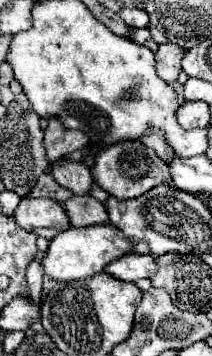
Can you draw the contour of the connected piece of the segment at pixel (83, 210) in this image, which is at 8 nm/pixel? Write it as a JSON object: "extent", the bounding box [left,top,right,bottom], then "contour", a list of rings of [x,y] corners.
{"extent":[64,196,108,226],"contour":[[[72,196],[64,202],[64,210],[70,218],[70,226],[90,226],[108,222],[108,214],[104,214],[104,204],[92,196]]]}

